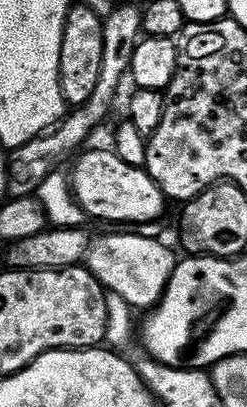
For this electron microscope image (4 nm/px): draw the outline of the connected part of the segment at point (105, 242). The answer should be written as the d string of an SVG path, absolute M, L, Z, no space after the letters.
M110 233L91 244L84 263L105 290L118 293L131 308L156 305L178 262L178 255L160 240L138 233Z

